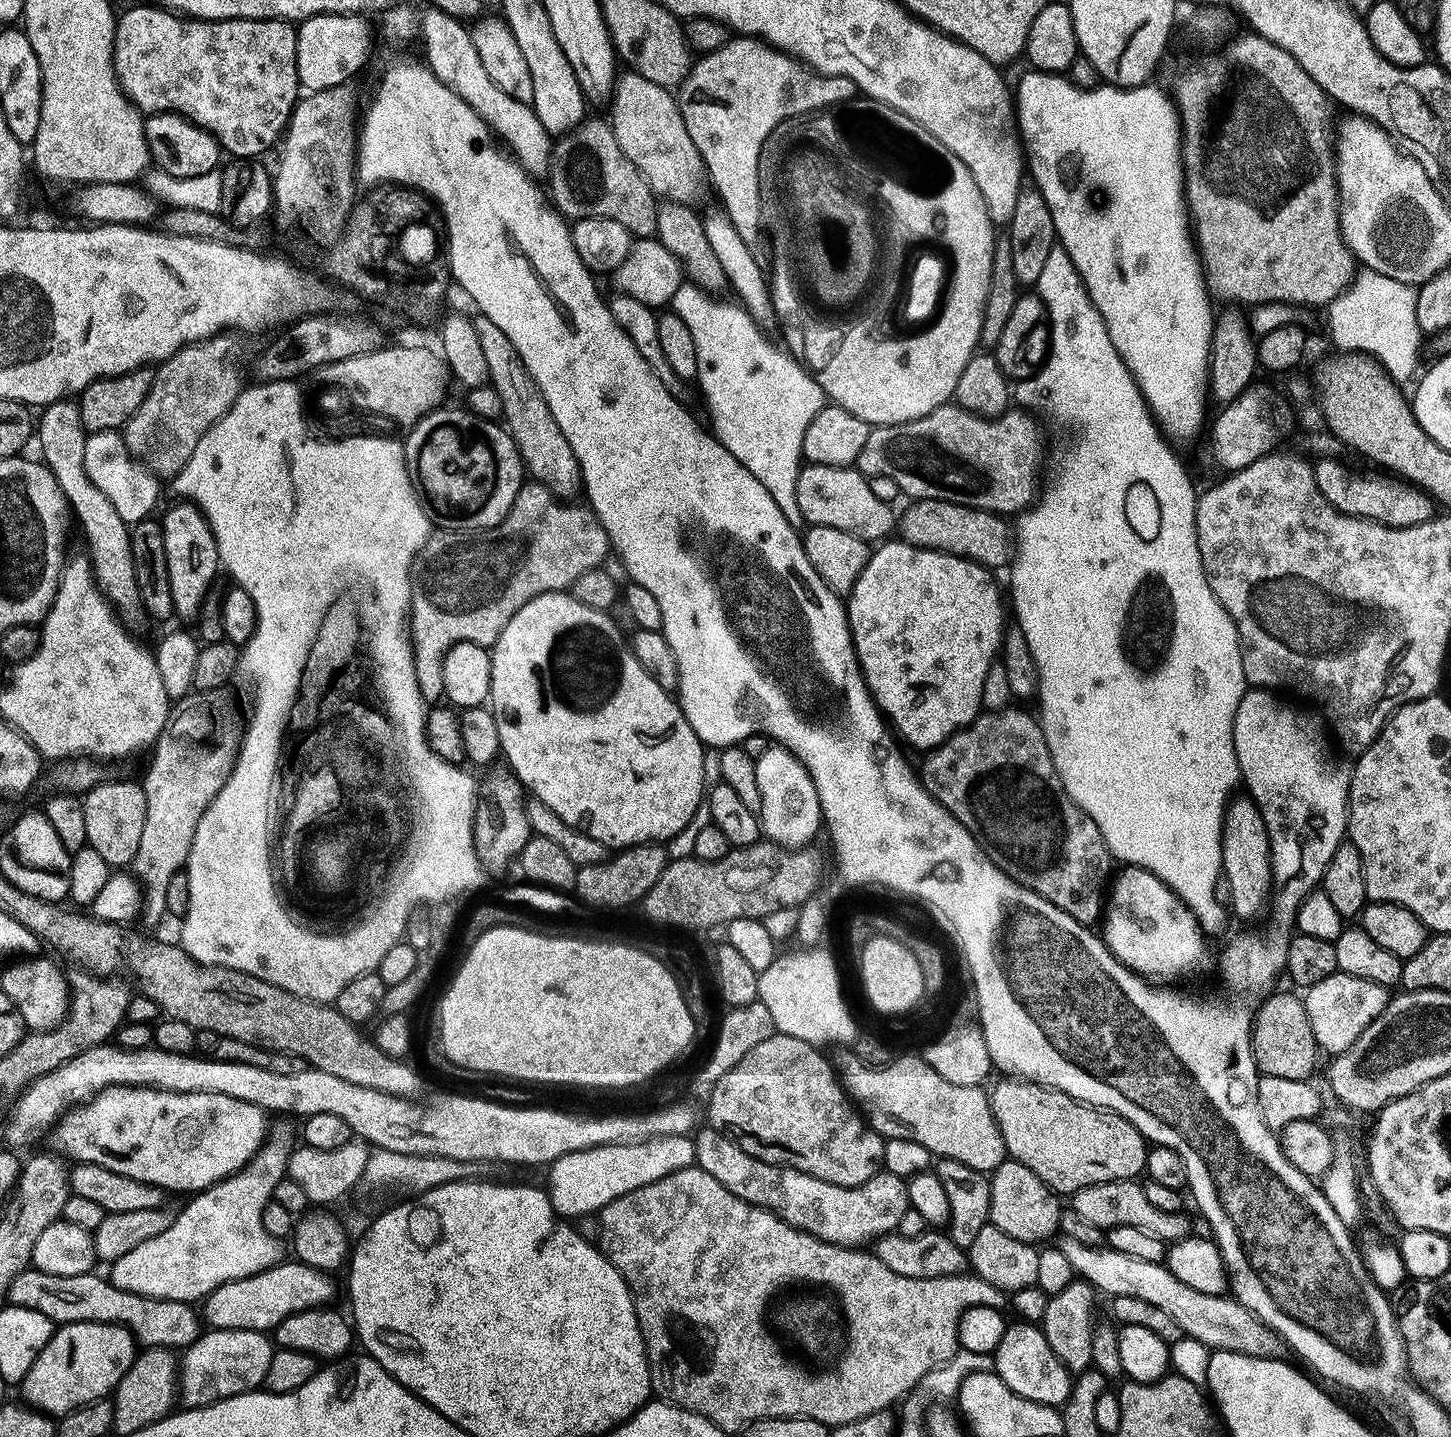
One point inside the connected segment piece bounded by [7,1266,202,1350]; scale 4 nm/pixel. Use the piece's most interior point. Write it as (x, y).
(155, 1323)

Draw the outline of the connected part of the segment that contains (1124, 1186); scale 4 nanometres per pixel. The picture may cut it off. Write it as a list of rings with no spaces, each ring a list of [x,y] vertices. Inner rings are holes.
[[[1135,1179],[1115,1180],[1098,1186],[1086,1186],[1082,1190],[1071,1193],[1072,1208],[1080,1220],[1093,1224],[1096,1228],[1107,1230],[1114,1226],[1138,1226],[1138,1230],[1146,1230],[1165,1242],[1183,1240],[1189,1235],[1187,1215],[1184,1212],[1166,1212],[1158,1210],[1146,1199],[1143,1183]]]

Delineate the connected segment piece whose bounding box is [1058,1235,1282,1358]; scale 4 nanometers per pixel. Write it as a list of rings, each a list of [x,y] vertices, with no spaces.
[[[1062,1236],[1059,1237],[1058,1246],[1062,1254],[1066,1254],[1070,1266],[1074,1266],[1077,1277],[1088,1281],[1093,1289],[1101,1293],[1104,1291],[1105,1297],[1142,1298],[1142,1302],[1150,1302],[1150,1306],[1158,1306],[1158,1310],[1170,1314],[1170,1318],[1178,1322],[1183,1335],[1202,1342],[1210,1350],[1240,1352],[1244,1356],[1265,1358],[1276,1358],[1281,1355],[1280,1337],[1234,1298],[1229,1298],[1227,1295],[1202,1294],[1202,1290],[1194,1290],[1178,1282],[1178,1278],[1174,1278],[1174,1274],[1168,1269],[1167,1263],[1155,1264],[1146,1262],[1146,1258],[1130,1258],[1130,1254],[1122,1254],[1107,1246],[1091,1248],[1090,1245],[1083,1244],[1072,1236]]]

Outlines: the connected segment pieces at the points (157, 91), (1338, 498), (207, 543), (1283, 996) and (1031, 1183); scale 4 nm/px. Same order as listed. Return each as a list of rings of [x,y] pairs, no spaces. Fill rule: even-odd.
[[[160,6],[132,8],[129,12],[119,13],[112,57],[121,90],[141,113],[178,112],[198,127],[205,128],[232,158],[260,158],[267,148],[275,149],[302,92],[296,69],[296,28],[287,20],[193,20],[181,18]],[[186,30],[194,32],[194,42],[202,42],[198,60],[148,60],[154,54],[150,50],[148,56],[148,38],[152,48],[152,44],[158,44],[152,40],[164,40],[170,36],[184,40],[190,38],[190,34],[182,34]],[[202,38],[218,38],[214,44],[216,52],[208,52],[208,46],[204,46],[208,40]]]
[[[1320,458],[1314,464],[1314,478],[1318,490],[1326,498],[1326,502],[1330,502],[1330,506],[1334,506],[1339,512],[1344,512],[1348,516],[1365,516],[1368,520],[1377,520],[1379,524],[1389,524],[1392,528],[1405,528],[1433,519],[1432,506],[1434,507],[1434,500],[1427,492],[1405,482],[1403,479],[1393,478],[1388,474],[1380,474],[1384,476],[1363,476],[1362,473],[1347,468],[1342,461],[1343,459],[1340,458]]]
[[[176,502],[165,516],[164,541],[166,542],[166,570],[170,570],[170,590],[174,594],[174,613],[177,617],[190,621],[200,612],[207,590],[221,571],[220,555],[212,527],[204,517],[204,512],[191,502]]]
[[[1295,991],[1265,995],[1252,1018],[1252,1053],[1257,1072],[1274,1078],[1308,1080],[1316,1068],[1318,1045],[1303,999]]]
[[[1006,1158],[991,1173],[990,1179],[992,1185],[988,1219],[991,1224],[998,1226],[998,1230],[1002,1230],[1002,1234],[1010,1234],[1010,1238],[1018,1238],[1018,1242],[1035,1245],[1051,1241],[1048,1239],[1057,1235],[1061,1197],[1048,1188],[1046,1182],[1042,1182],[1042,1178],[1034,1174],[1034,1170],[1022,1166],[1022,1162]]]

